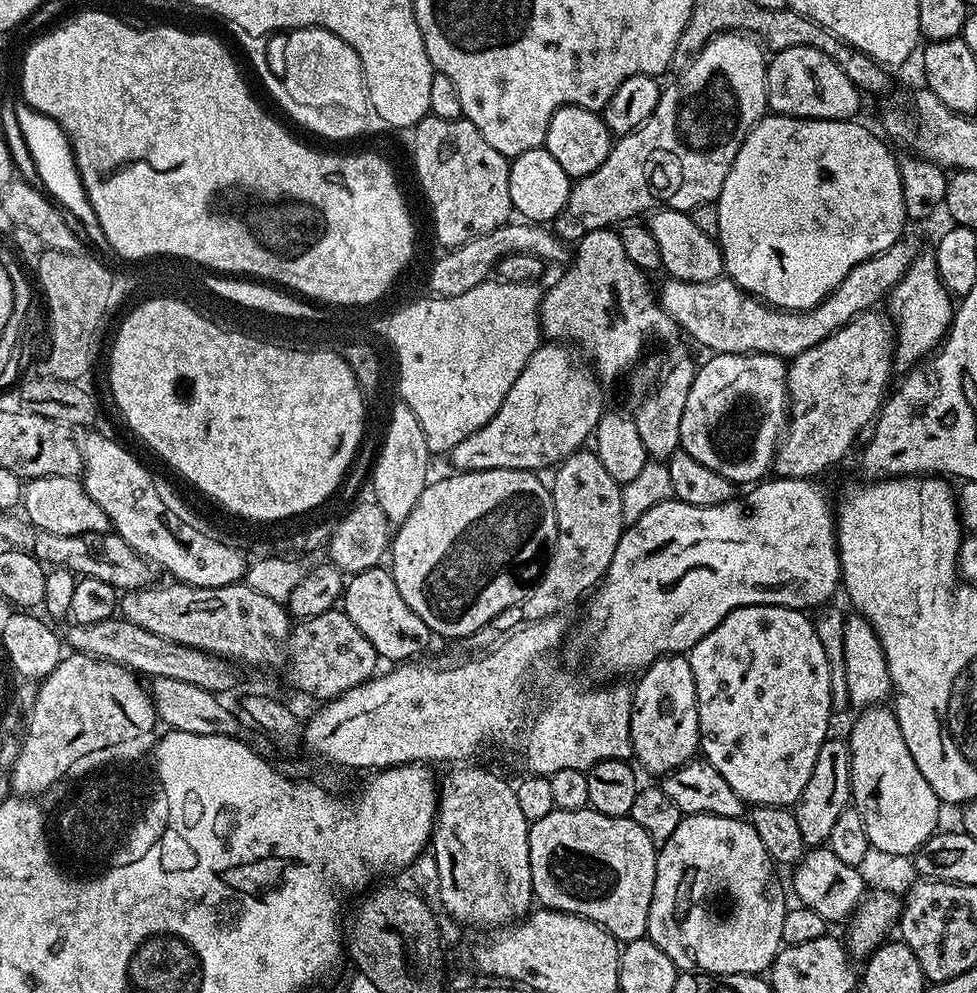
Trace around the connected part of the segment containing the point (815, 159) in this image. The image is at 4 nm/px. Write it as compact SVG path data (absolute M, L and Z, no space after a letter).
M765 114L746 134L740 143L734 166L726 174L726 182L720 191L720 199L715 201L718 210L718 243L720 253L724 256L724 271L727 279L734 281L743 292L757 296L759 300L774 308L784 308L788 312L805 312L818 306L831 294L841 282L862 262L882 254L894 242L905 235L904 199L902 198L902 178L897 157L868 128L850 120L807 120L797 116L777 116Z

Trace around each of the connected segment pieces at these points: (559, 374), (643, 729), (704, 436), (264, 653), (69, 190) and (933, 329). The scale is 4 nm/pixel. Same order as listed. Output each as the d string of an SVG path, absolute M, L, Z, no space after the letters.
M544 342L530 354L530 362L514 378L514 386L510 386L510 394L502 398L502 406L498 406L498 414L486 422L470 438L462 438L458 446L454 446L450 459L457 473L481 472L491 468L521 468L524 472L536 472L540 468L551 469L559 465L573 452L579 452L589 443L590 437L596 431L596 423L606 411L604 392L595 371L591 367L579 364L565 345L560 342Z
M687 655L661 656L643 669L638 679L630 714L632 756L641 769L644 767L660 778L687 764L697 755L700 746L694 670L690 670Z
M717 352L707 358L705 364L697 367L690 394L686 394L680 431L681 449L690 454L690 458L702 462L702 466L710 466L714 474L722 474L722 478L732 484L755 485L773 471L776 449L782 443L790 420L788 364L781 357L761 352Z
M244 582L217 588L167 583L123 593L118 600L119 615L150 630L150 634L158 634L170 642L223 656L237 665L276 668L285 663L290 613L283 603L252 590Z
M18 100L15 108L22 136L34 162L34 172L38 174L41 180L39 183L43 186L45 193L67 213L78 218L91 243L94 242L104 252L109 251L109 240L98 222L97 214L90 206L88 195L85 194L85 188L82 186L81 176L77 172L76 159L73 157L72 144L69 142L68 136L53 119L34 110L23 100Z
M917 255L904 277L888 293L887 304L887 315L898 333L898 343L894 348L895 363L899 367L901 364L904 370L911 369L940 347L952 326L954 297L938 278L935 255Z

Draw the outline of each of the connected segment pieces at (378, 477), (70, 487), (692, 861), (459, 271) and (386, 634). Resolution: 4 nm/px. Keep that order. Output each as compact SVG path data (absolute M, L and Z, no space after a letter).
M396 402L388 416L388 429L380 444L380 457L372 472L372 492L374 502L386 510L386 518L392 525L399 526L410 518L410 510L422 498L424 489L430 483L428 476L428 456L430 457L430 436L425 428L414 418L414 410L403 402Z
M38 476L29 479L22 488L22 509L28 515L27 523L32 528L40 528L42 531L48 531L54 535L68 535L87 537L88 532L108 532L110 525L102 506L86 494L83 483L75 476Z
M685 815L681 819L678 830L674 830L674 834L670 834L670 838L665 844L659 845L656 854L654 894L650 898L647 939L653 940L676 963L677 969L685 972L706 972L710 976L725 976L726 974L754 976L767 973L784 944L782 922L786 922L786 914L790 907L789 901L784 901L784 888L776 881L772 868L774 869L774 862L768 857L766 846L762 846L762 838L758 838L758 830L754 830L754 826L747 819Z
M509 222L490 230L490 234L482 234L478 238L470 238L457 248L447 249L436 260L432 273L428 276L428 284L431 291L438 296L457 296L466 294L466 290L474 290L474 286L484 283L493 275L495 266L499 260L506 258L510 253L534 254L539 260L549 265L560 264L564 266L570 260L570 248L565 241L556 235L551 227L541 226L536 222Z
M384 566L355 573L345 583L342 610L348 615L350 622L354 622L354 626L358 626L362 634L366 634L366 642L374 646L381 661L411 661L419 657L416 655L434 640L434 634L426 626L426 622L422 622L422 618L418 618L418 614L414 614L414 610L406 606L406 598L398 594L392 573Z

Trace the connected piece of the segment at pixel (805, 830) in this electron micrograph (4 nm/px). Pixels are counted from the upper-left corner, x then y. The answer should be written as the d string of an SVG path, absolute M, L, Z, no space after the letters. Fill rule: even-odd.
M829 738L824 741L822 750L818 750L810 782L806 782L806 790L802 790L794 805L794 813L805 845L827 845L831 828L834 827L836 819L842 815L842 810L849 808L851 799L852 775L847 739Z

